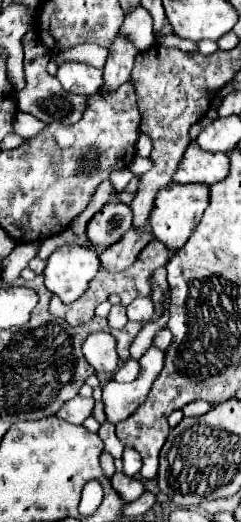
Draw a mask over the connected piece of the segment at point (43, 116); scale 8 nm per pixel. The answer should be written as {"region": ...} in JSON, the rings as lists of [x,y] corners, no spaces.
{"region":[[[38,40],[24,44],[24,78],[26,78],[26,86],[16,92],[18,110],[30,112],[32,116],[40,118],[46,124],[50,124],[50,122],[76,124],[82,118],[84,110],[86,110],[86,100],[88,98],[86,96],[74,96],[74,94],[64,92],[64,88],[60,86],[60,82],[46,72],[48,54],[50,54],[48,48],[44,48]]]}

